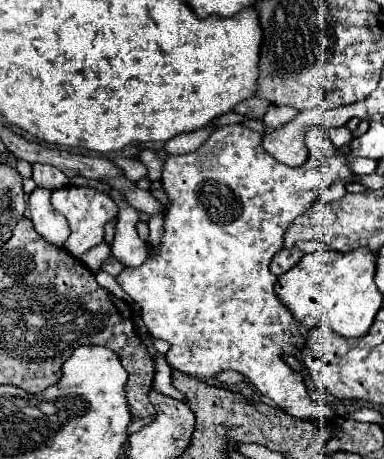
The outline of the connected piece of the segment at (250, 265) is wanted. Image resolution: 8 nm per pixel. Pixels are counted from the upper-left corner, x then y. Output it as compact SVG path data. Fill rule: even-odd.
M231 124L231 126L223 126L223 128L217 128L205 144L201 144L195 152L189 152L189 154L181 154L181 156L169 156L163 164L163 172L161 172L161 184L163 184L163 190L167 194L167 200L169 200L169 206L165 208L165 224L163 224L163 236L161 236L161 248L157 254L149 256L141 266L137 268L125 268L123 272L119 272L115 276L117 284L123 288L123 292L127 296L131 296L133 302L139 304L141 308L141 318L149 330L149 334L153 338L159 338L159 340L165 340L169 344L169 352L165 354L167 356L167 362L175 368L175 370L181 370L189 376L199 376L199 378L215 378L219 372L225 372L225 370L237 370L241 372L243 376L247 376L259 390L261 394L269 396L279 408L283 408L287 414L295 416L295 418L325 418L325 416L333 416L333 410L329 406L321 406L321 404L315 404L309 394L307 394L307 388L305 388L305 382L301 378L301 374L297 374L295 370L291 370L285 362L283 362L283 356L299 356L299 350L305 348L305 342L299 334L299 322L295 322L293 314L289 310L285 310L285 306L279 302L277 294L275 294L275 282L277 282L277 276L271 274L269 270L269 262L273 258L273 254L277 254L281 248L283 248L283 234L287 230L287 226L297 218L301 216L315 200L319 194L323 194L323 190L327 190L337 178L345 180L345 182L355 182L357 176L353 174L353 170L347 166L345 162L345 154L339 152L337 146L333 146L333 142L329 140L329 134L325 128L311 128L307 130L305 134L305 144L309 148L309 158L305 164L297 166L297 168L291 168L291 166L285 166L281 162L277 162L275 158L271 158L263 146L261 146L261 132L255 132L255 130L249 130L241 124Z

